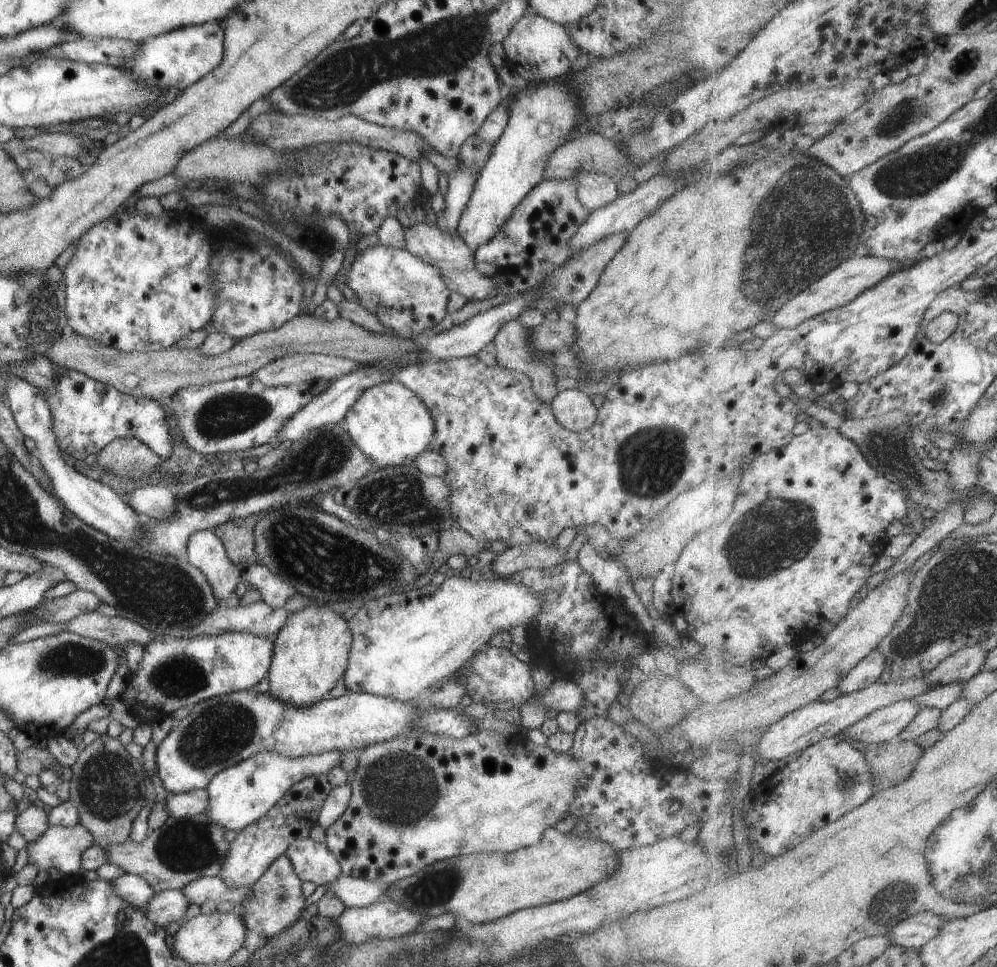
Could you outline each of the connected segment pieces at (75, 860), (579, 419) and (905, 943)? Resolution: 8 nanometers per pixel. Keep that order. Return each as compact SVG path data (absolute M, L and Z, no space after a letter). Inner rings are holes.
M79 822L72 827L48 826L37 840L26 844L29 865L37 871L55 868L64 876L78 877L81 853L93 844L93 837Z
M563 389L551 399L550 407L556 421L568 431L581 432L596 419L597 409L579 389Z
M929 911L915 913L894 926L888 935L893 946L919 950L939 934L940 928L946 920Z

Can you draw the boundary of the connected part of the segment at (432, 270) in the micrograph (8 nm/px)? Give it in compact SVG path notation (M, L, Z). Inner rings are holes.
M378 242L375 246L368 247L361 255L355 256L345 278L348 282L346 286L357 296L359 304L371 314L378 316L378 321L389 327L394 332L394 336L399 338L411 338L421 329L435 327L446 315L445 307L450 292L441 280L440 270L423 262L407 249L392 249Z

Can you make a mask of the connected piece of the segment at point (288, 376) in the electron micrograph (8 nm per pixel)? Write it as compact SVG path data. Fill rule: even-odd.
M291 353L280 356L251 374L268 387L310 383L318 378L338 379L360 364L343 357Z

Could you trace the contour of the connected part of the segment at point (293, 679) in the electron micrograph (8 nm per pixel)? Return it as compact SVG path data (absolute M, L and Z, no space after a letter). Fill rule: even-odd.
M314 602L298 611L290 612L284 625L277 631L272 648L270 665L266 674L268 693L290 705L310 705L319 699L325 699L324 694L345 672L351 641L348 621L341 615L333 613L328 605Z

